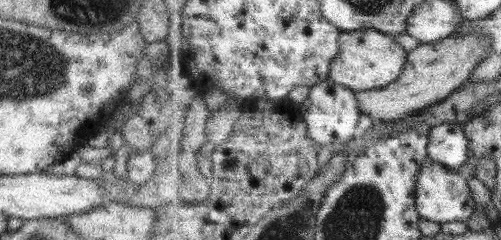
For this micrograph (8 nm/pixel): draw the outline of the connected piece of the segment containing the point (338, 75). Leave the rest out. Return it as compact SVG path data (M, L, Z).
M375 29L353 33L342 31L340 51L331 63L328 79L355 92L383 88L401 76L407 59L408 52L393 40L393 36L383 34L382 31Z

